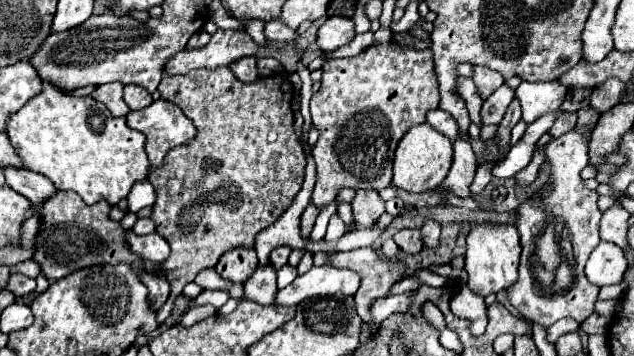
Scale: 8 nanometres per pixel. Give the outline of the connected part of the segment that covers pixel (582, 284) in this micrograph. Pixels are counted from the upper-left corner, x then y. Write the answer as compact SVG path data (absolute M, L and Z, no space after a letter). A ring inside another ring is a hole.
M586 126L584 132L578 132L574 128L546 146L546 162L552 166L552 174L546 186L552 186L552 190L542 200L536 200L536 202L526 200L518 206L518 232L520 232L520 242L522 242L522 258L520 258L520 276L518 276L518 282L508 290L508 300L526 320L542 328L550 328L554 322L562 318L572 318L578 324L582 324L594 312L594 304L598 300L600 288L588 282L584 266L590 252L600 242L598 226L600 226L602 214L596 206L598 194L588 190L580 178L580 170L588 164L588 138L590 138L592 128L594 126ZM564 232L566 232L566 264L562 264L562 256L560 256Z

